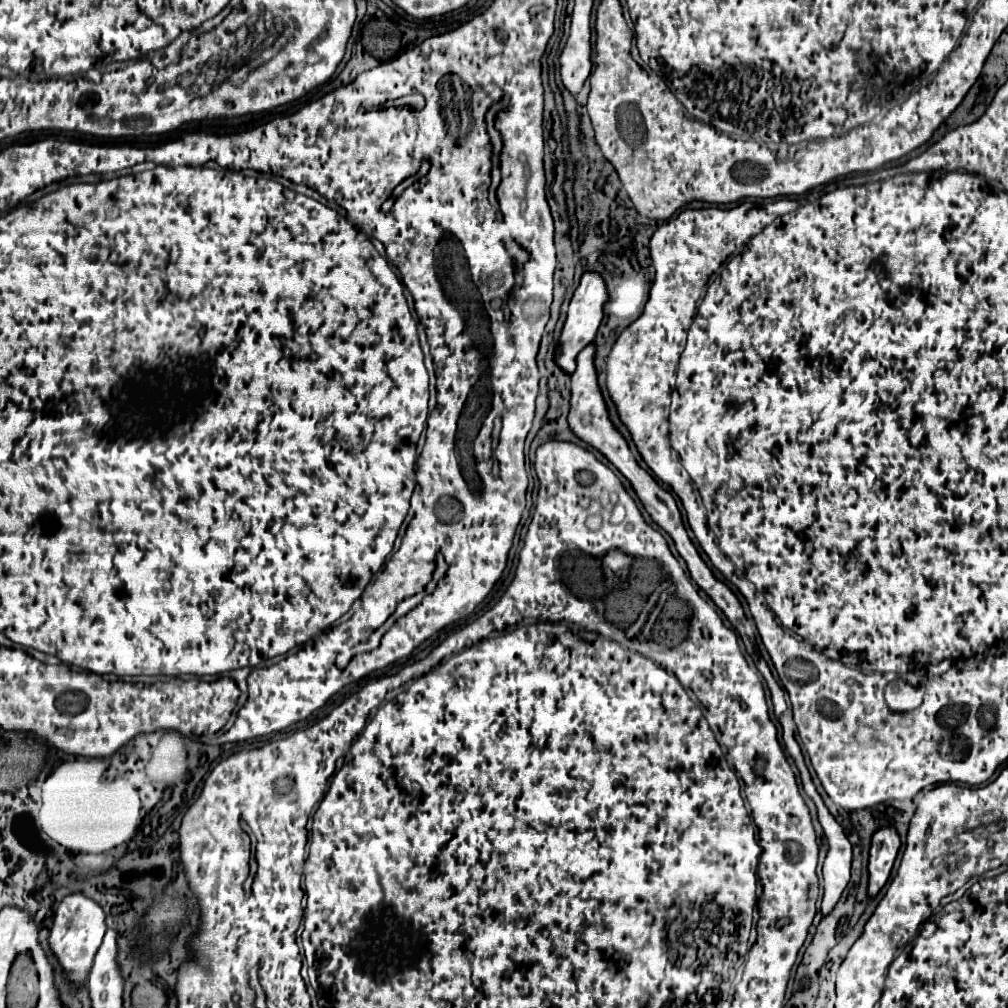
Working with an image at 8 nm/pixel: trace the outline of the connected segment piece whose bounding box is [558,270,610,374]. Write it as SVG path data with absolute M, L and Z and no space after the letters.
M584 272L582 278L580 278L580 284L572 296L572 302L570 302L570 308L568 308L568 318L566 318L566 324L564 324L564 330L562 330L562 336L560 336L560 350L558 350L558 364L564 372L572 374L574 368L576 368L576 356L582 352L582 348L586 344L590 344L598 332L598 326L604 318L604 304L608 302L608 288L606 288L606 282L604 278L598 274L598 272Z

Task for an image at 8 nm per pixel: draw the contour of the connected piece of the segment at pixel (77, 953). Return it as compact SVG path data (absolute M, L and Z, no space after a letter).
M74 892L74 894L66 896L62 900L60 908L56 910L54 926L50 930L48 942L50 942L52 952L58 956L62 968L68 970L70 982L74 982L74 984L86 982L86 978L88 978L88 972L94 962L94 954L100 948L104 932L106 932L104 918L106 918L106 914L100 908L100 904L94 902L92 898L86 898L82 892Z

